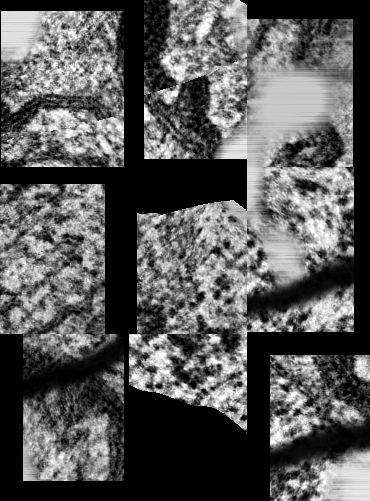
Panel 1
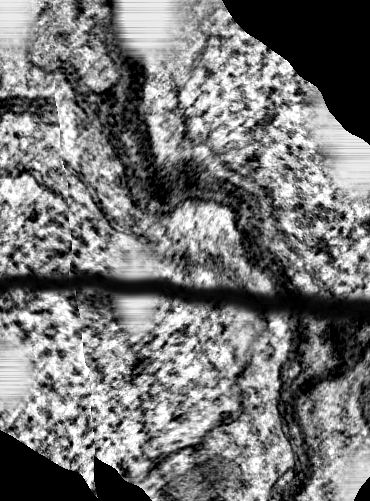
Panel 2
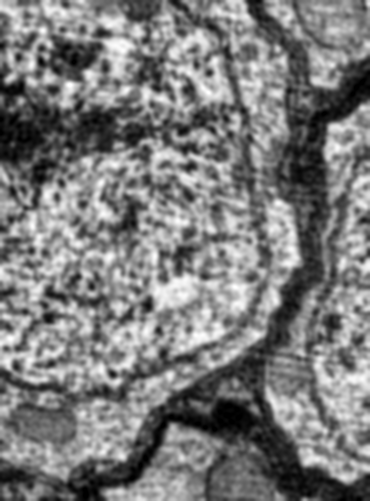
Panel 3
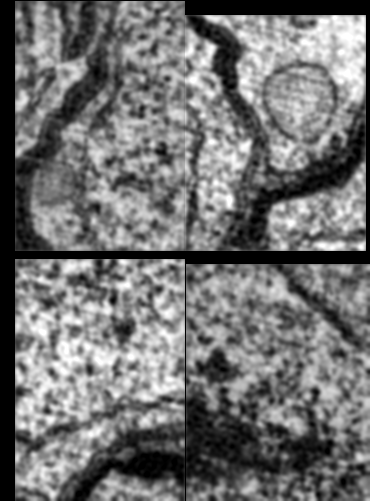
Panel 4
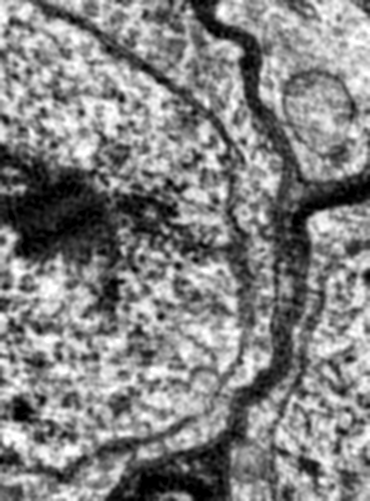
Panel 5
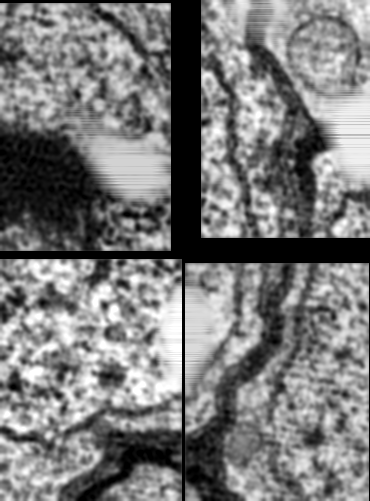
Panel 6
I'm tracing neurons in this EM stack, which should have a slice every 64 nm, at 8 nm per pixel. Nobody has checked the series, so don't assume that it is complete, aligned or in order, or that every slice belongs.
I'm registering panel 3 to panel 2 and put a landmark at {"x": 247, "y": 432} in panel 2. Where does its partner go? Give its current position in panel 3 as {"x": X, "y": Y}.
{"x": 111, "y": 412}

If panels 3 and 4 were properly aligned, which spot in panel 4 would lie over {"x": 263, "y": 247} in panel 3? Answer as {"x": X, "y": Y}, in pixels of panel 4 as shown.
{"x": 22, "y": 62}

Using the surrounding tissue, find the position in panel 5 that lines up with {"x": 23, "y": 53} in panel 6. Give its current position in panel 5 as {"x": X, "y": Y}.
{"x": 42, "y": 85}

